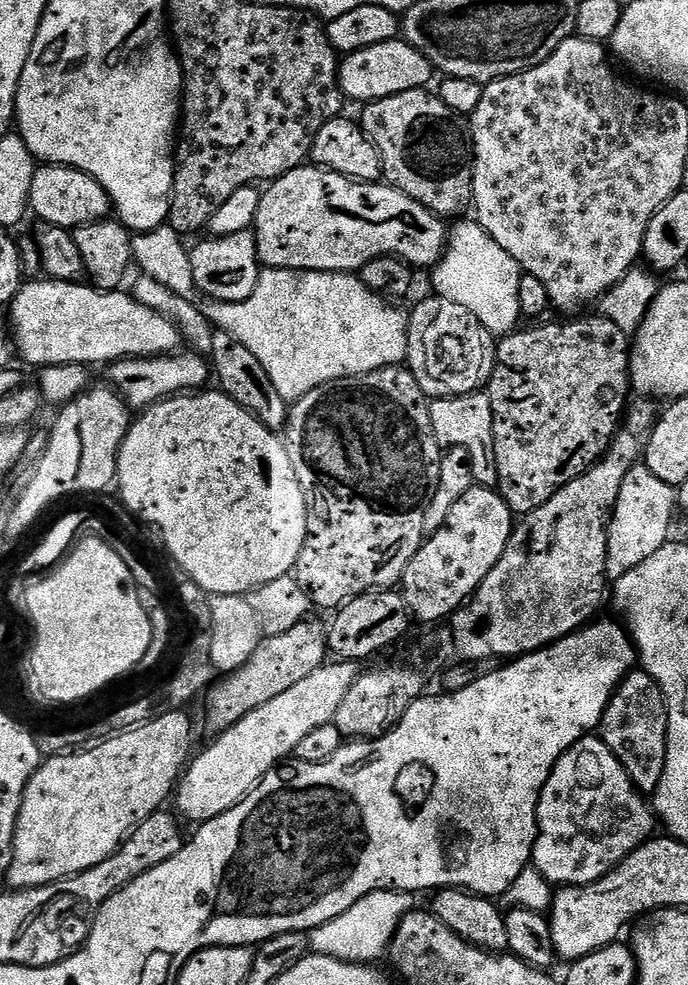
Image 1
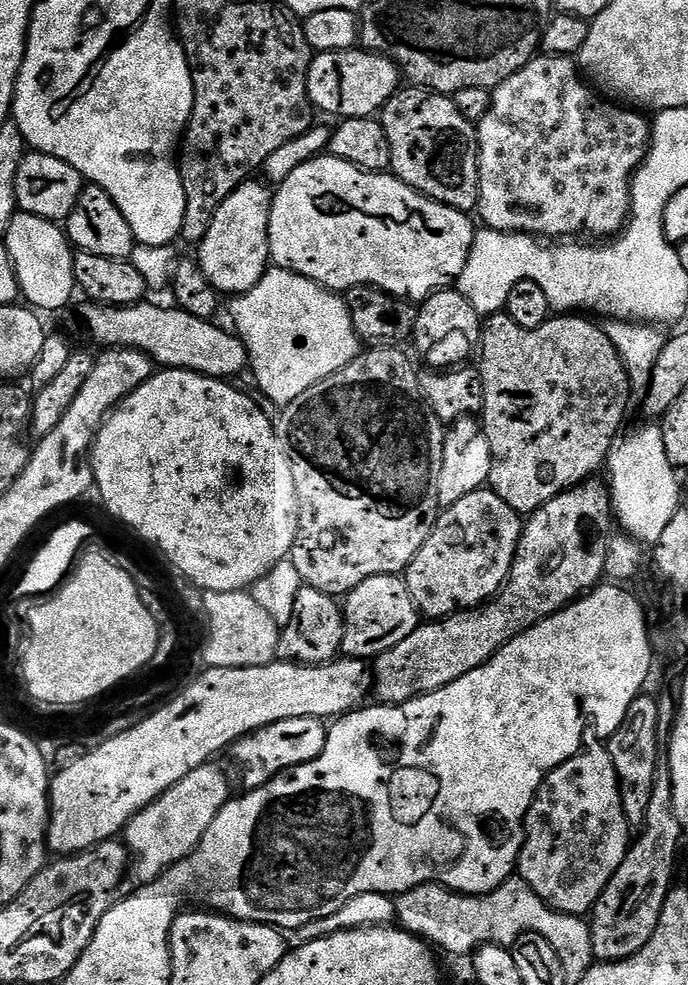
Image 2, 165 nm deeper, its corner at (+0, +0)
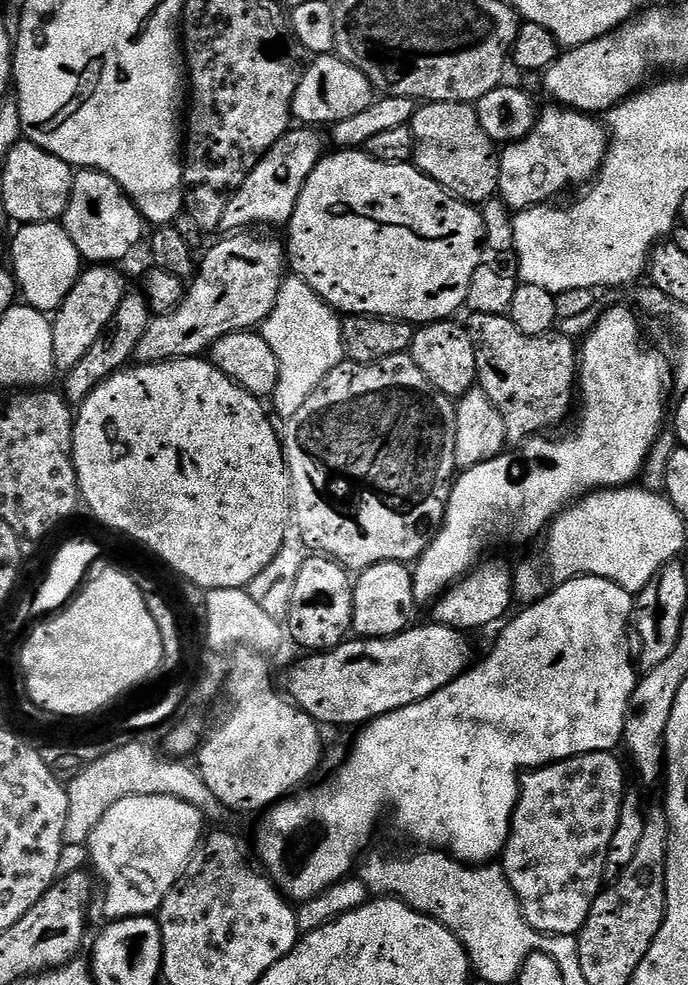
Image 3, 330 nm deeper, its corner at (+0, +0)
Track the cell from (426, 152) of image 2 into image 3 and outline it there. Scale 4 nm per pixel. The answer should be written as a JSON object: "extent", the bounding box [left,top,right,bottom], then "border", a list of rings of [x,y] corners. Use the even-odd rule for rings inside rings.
{"extent":[410,103,500,206],"border":[[[421,103],[410,125],[416,139],[414,163],[457,200],[483,206],[500,190],[500,152],[495,140],[482,130],[475,107],[470,104]]]}

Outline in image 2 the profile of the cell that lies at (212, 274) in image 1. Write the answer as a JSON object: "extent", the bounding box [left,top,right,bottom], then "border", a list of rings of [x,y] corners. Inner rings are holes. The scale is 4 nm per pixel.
{"extent":[198,178,274,294],"border":[[[249,178],[239,184],[212,215],[210,230],[198,246],[201,272],[220,294],[248,292],[254,286],[258,286],[258,282],[270,267],[271,210],[274,192],[267,183],[264,184],[259,184],[256,178]]]}

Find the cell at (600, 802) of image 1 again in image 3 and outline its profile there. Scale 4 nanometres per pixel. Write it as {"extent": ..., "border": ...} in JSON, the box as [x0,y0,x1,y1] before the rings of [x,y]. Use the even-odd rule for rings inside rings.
{"extent":[502,752,625,936],"border":[[[587,752],[584,756],[559,760],[557,764],[545,764],[521,779],[520,800],[512,815],[512,829],[502,853],[502,867],[531,928],[550,936],[576,936],[579,933],[605,887],[604,867],[610,838],[614,838],[614,830],[618,830],[625,795],[624,768],[612,752]]]}

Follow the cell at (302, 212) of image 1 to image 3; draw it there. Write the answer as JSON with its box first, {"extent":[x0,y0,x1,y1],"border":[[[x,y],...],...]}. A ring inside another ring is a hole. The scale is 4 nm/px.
{"extent":[286,150,486,326],"border":[[[336,150],[321,158],[310,178],[302,186],[302,194],[294,206],[294,214],[288,220],[286,231],[286,260],[291,271],[301,276],[323,298],[328,305],[340,314],[353,316],[382,316],[390,320],[404,320],[407,324],[419,326],[433,324],[435,320],[447,320],[455,317],[456,311],[463,309],[468,302],[471,278],[486,256],[485,230],[481,213],[471,204],[457,200],[438,182],[434,182],[425,172],[421,172],[415,163],[383,164],[364,150]]]}

